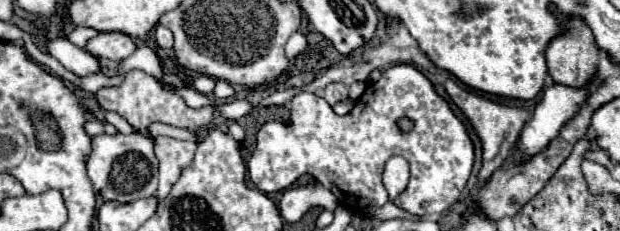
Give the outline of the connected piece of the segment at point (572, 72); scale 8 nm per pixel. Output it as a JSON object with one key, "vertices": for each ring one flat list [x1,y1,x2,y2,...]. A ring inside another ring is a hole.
{"vertices":[[568,18,566,32,558,38,554,38,546,50,546,62,548,72,556,84,570,86,570,88,586,88,594,82,596,70,598,70,598,48,594,44,594,38,588,30,588,26,578,18]]}

